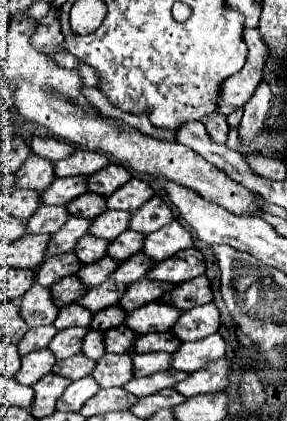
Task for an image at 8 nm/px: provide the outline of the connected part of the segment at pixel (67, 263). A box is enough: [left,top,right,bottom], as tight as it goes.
[37,253,81,287]

